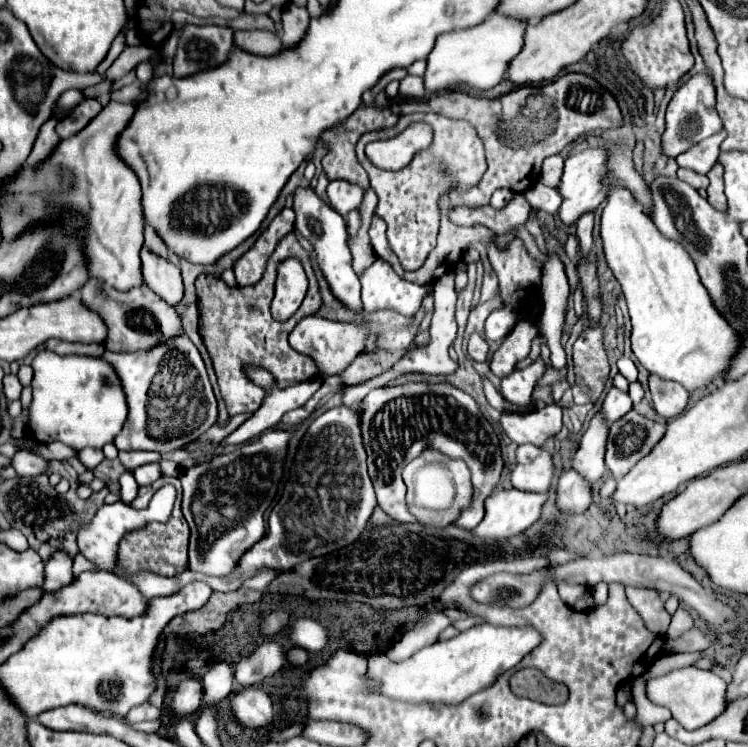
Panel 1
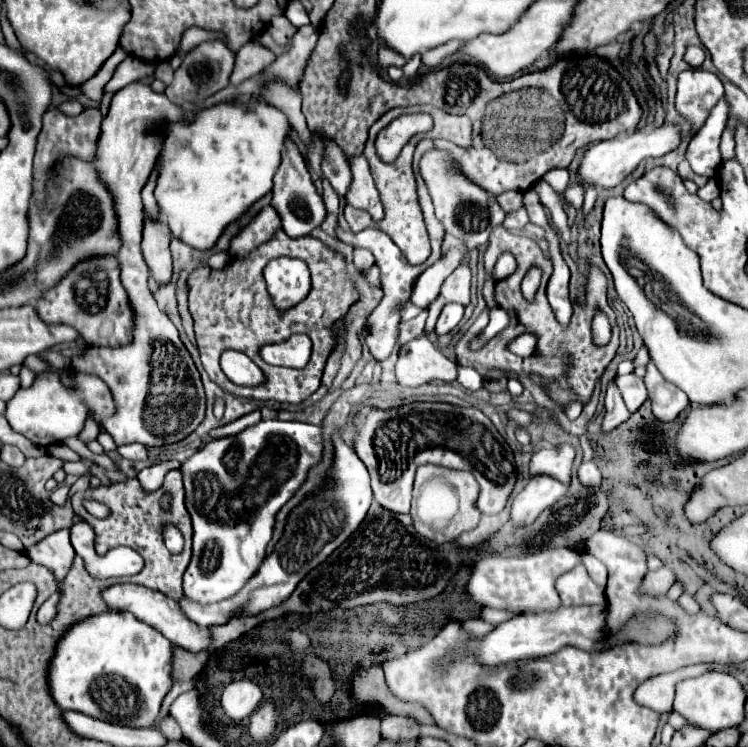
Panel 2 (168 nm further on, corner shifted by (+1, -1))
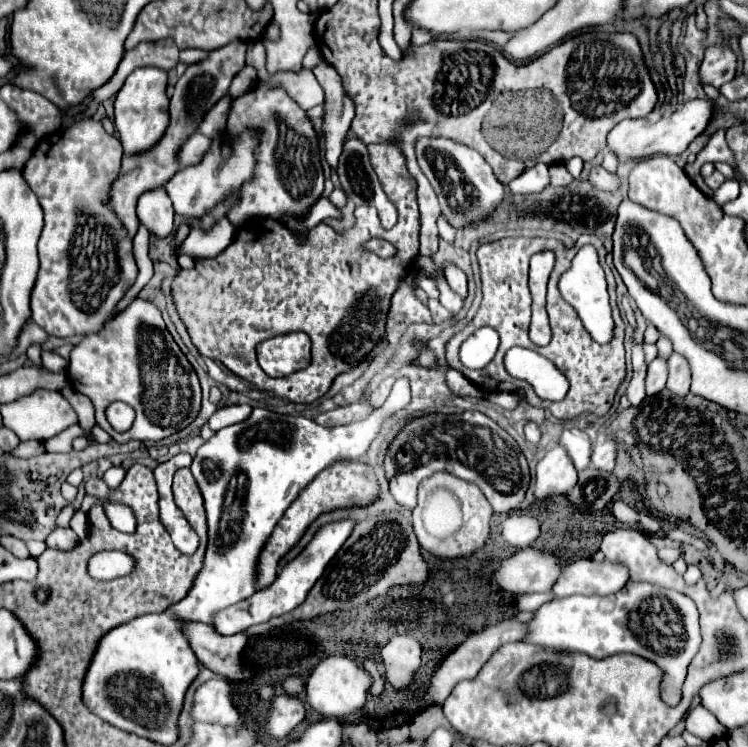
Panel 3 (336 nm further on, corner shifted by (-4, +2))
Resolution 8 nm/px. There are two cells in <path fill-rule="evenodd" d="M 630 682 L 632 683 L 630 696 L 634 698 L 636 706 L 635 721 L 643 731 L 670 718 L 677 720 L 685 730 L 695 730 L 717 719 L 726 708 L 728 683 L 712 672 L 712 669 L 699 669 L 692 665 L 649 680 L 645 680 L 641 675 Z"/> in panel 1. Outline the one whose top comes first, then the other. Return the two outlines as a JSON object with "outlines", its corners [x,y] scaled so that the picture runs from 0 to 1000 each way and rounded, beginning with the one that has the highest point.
{"outlines":[[[[925,892],[906,894],[886,905],[864,910],[862,928],[874,944],[886,945],[897,952],[898,961],[916,977],[929,977],[948,969],[971,948],[971,922],[973,914],[952,896],[943,897]]],[[[860,905],[849,906],[842,910],[845,914],[845,922],[842,932],[848,934],[848,942],[850,945],[850,968],[865,979],[866,975],[872,975],[874,969],[888,968],[898,961],[897,952],[886,945],[874,944],[865,936],[862,922],[864,910]]]]}

